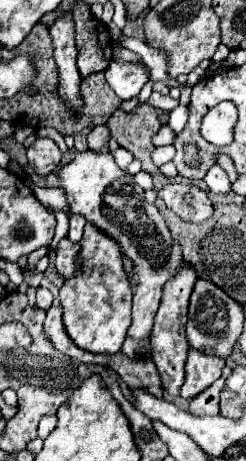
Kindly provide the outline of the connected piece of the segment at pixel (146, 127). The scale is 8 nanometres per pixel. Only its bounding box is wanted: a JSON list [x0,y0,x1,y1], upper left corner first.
[106,104,173,188]

